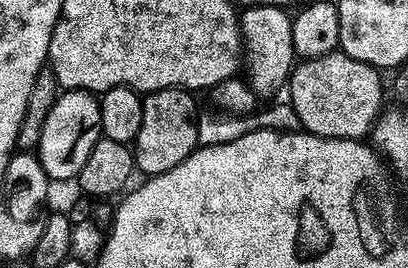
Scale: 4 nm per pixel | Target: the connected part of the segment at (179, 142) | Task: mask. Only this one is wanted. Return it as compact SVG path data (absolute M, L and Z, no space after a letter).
M165 88L155 92L147 92L142 96L142 117L140 118L140 134L136 141L136 147L133 149L134 163L139 173L147 177L159 176L172 166L180 166L184 158L191 156L195 148L199 147L198 143L198 104L194 101L195 93L184 88Z

